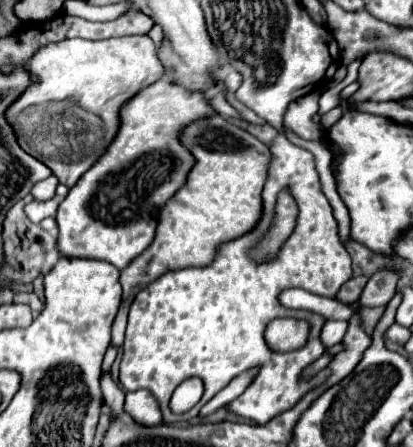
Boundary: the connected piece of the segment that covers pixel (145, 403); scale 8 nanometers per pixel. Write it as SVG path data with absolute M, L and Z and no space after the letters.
M136 390L128 392L124 402L124 410L136 420L146 426L150 424L160 424L162 414L158 408L158 402L148 390Z

